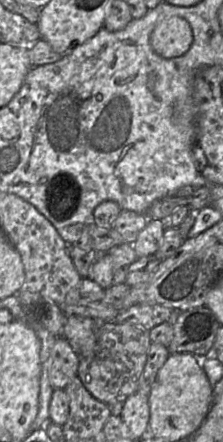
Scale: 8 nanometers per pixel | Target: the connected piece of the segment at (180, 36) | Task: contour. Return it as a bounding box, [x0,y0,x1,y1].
[150,16,192,59]

